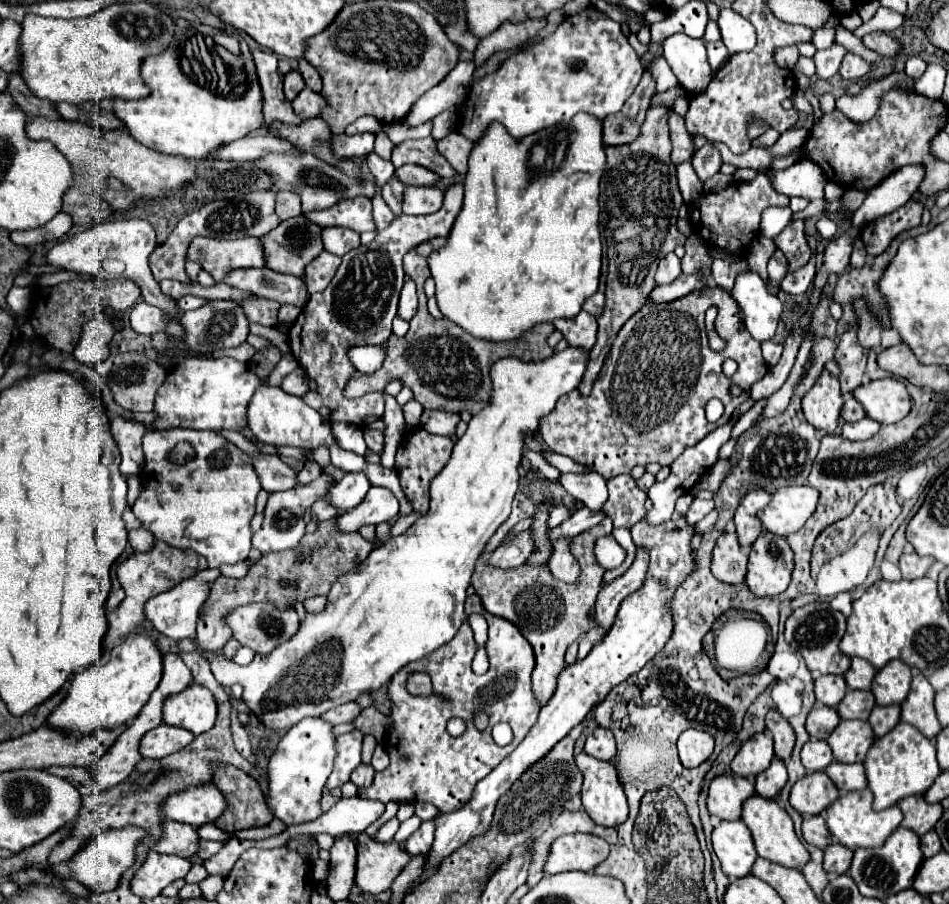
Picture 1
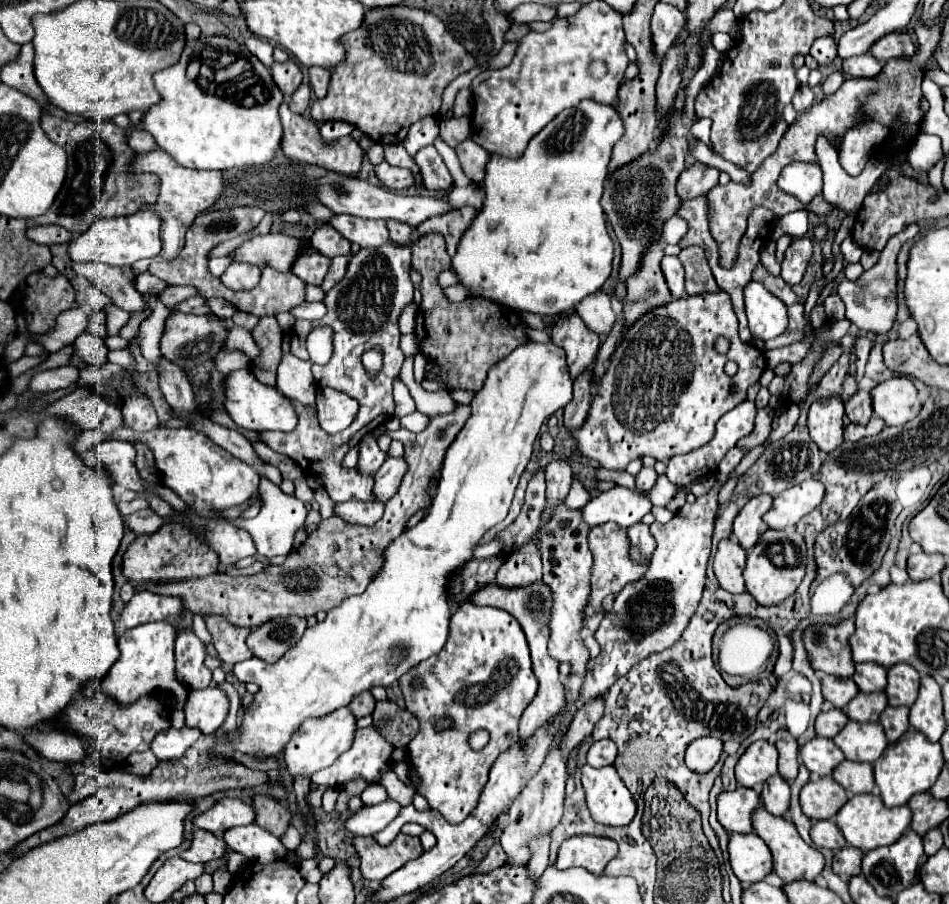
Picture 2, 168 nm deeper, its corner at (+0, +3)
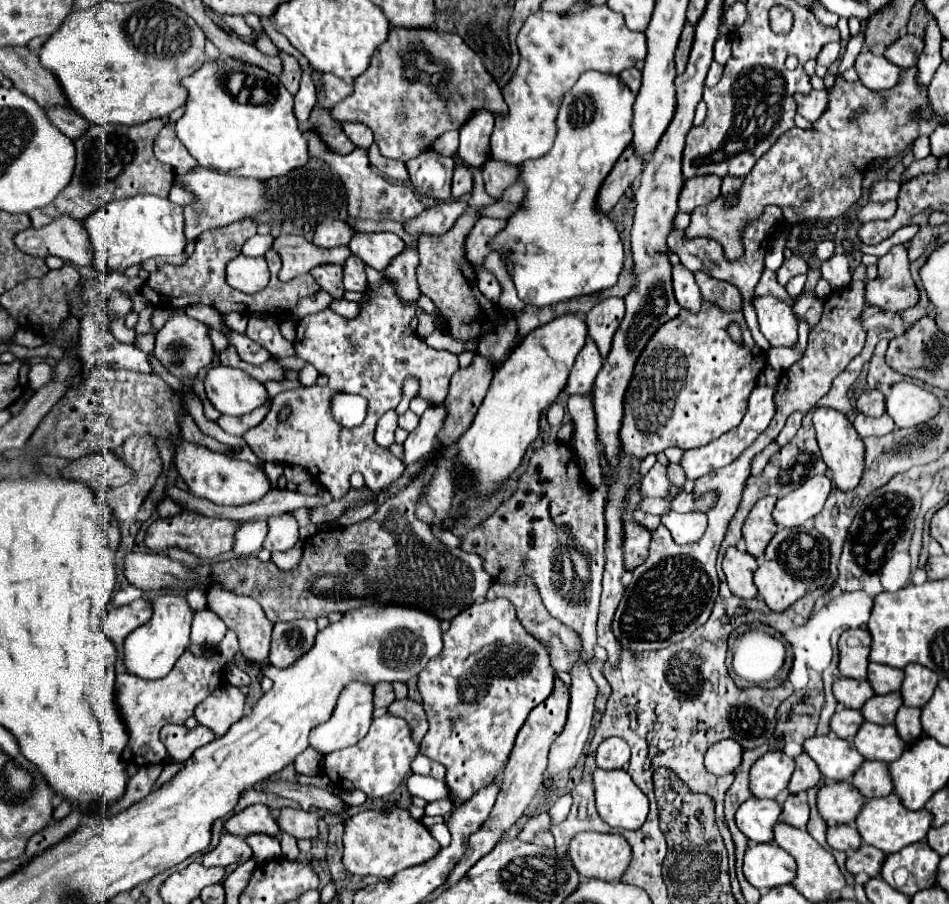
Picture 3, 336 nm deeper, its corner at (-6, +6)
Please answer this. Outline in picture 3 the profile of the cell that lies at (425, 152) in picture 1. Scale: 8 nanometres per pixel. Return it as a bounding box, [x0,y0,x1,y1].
[452,167,472,199]

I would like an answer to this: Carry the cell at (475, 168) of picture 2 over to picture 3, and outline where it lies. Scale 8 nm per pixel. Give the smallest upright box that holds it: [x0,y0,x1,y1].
[482,159,518,199]

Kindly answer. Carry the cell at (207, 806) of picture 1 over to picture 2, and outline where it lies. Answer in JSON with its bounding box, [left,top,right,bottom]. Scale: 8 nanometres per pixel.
[194,798,254,834]

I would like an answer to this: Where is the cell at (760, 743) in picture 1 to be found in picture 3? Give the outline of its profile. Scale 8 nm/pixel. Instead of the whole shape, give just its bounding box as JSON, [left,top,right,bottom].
[750,751,794,799]

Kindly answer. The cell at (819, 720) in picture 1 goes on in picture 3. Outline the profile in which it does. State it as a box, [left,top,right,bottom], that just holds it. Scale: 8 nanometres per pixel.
[830,709,864,739]

